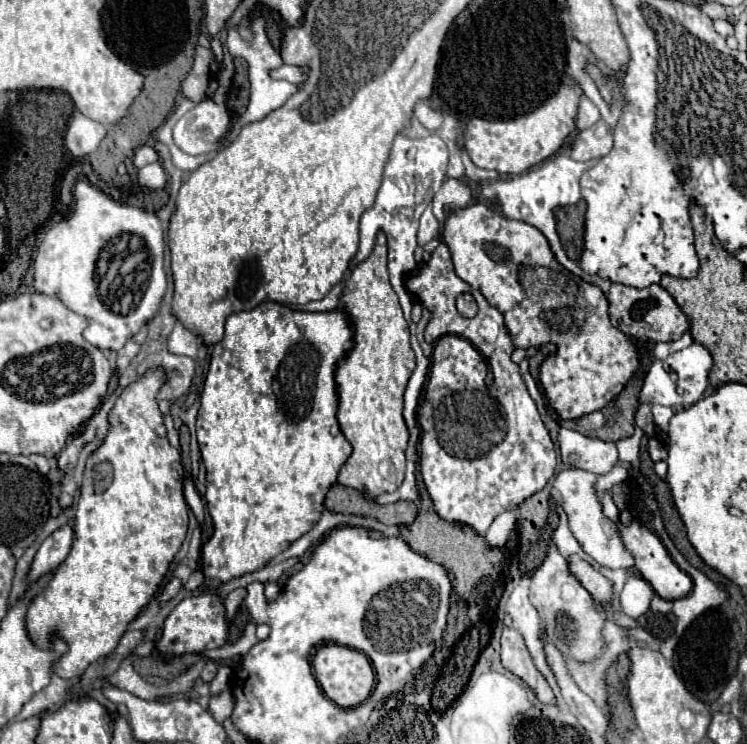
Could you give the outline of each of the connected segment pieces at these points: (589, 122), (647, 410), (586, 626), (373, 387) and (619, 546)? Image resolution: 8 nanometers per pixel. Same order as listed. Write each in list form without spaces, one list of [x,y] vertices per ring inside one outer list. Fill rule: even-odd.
[[[581,96],[579,98],[579,110],[577,110],[577,128],[585,130],[585,128],[593,126],[599,118],[601,118],[601,114],[599,114],[597,106],[587,96]]]
[[[641,404],[635,412],[635,424],[649,436],[655,436],[655,424],[653,424],[653,414],[651,414],[651,406],[649,404]]]
[[[553,542],[547,548],[545,560],[531,576],[529,600],[543,618],[551,642],[563,654],[569,654],[581,662],[589,662],[601,656],[601,650],[605,646],[601,638],[601,630],[605,626],[605,614],[599,610],[599,604],[591,598],[591,594],[577,582],[577,578],[569,574],[567,562]]]
[[[379,232],[373,252],[367,260],[359,262],[349,278],[345,278],[343,292],[341,292],[341,310],[347,314],[351,328],[353,328],[353,348],[337,362],[335,368],[335,382],[337,382],[337,420],[341,432],[345,434],[347,442],[351,444],[353,452],[347,462],[339,470],[337,482],[355,490],[361,490],[369,498],[377,498],[383,492],[395,492],[403,482],[405,474],[405,446],[409,440],[409,432],[403,420],[403,392],[407,380],[415,368],[415,354],[409,344],[409,328],[403,318],[397,294],[389,284],[387,272],[387,240],[385,234]]]
[[[565,468],[557,474],[553,488],[559,490],[559,494],[561,494],[561,502],[563,502],[567,520],[569,520],[569,528],[571,528],[575,540],[579,542],[579,546],[583,548],[583,552],[589,554],[599,566],[613,568],[613,570],[617,570],[617,568],[629,570],[635,566],[635,560],[629,554],[629,550],[625,550],[625,544],[621,542],[621,534],[617,530],[617,524],[613,520],[605,518],[605,514],[603,514],[601,502],[595,492],[595,480],[597,480],[597,476],[593,476],[585,470]]]

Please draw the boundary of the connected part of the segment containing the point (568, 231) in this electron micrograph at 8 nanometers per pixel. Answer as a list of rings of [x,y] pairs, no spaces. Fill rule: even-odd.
[[[579,200],[573,206],[557,208],[557,234],[561,244],[565,246],[567,256],[575,262],[583,250],[583,216],[585,216],[585,202]]]

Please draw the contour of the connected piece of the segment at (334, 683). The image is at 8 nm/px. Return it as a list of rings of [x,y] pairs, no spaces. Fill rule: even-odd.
[[[327,644],[317,648],[315,656],[313,656],[313,670],[315,670],[315,678],[321,684],[323,692],[339,706],[343,708],[351,708],[361,704],[363,700],[367,700],[367,696],[373,690],[375,684],[375,674],[373,668],[367,660],[365,654],[345,648],[345,646],[337,646],[337,644]]]

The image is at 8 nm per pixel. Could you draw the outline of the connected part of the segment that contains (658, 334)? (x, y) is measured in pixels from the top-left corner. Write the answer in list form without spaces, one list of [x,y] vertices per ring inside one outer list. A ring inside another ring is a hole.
[[[613,284],[607,294],[607,300],[609,300],[611,324],[635,340],[641,338],[641,342],[653,342],[653,344],[671,342],[671,340],[679,340],[689,330],[687,316],[681,312],[677,302],[661,286],[649,286],[639,290],[623,284]],[[633,304],[641,304],[641,314],[639,308]]]

